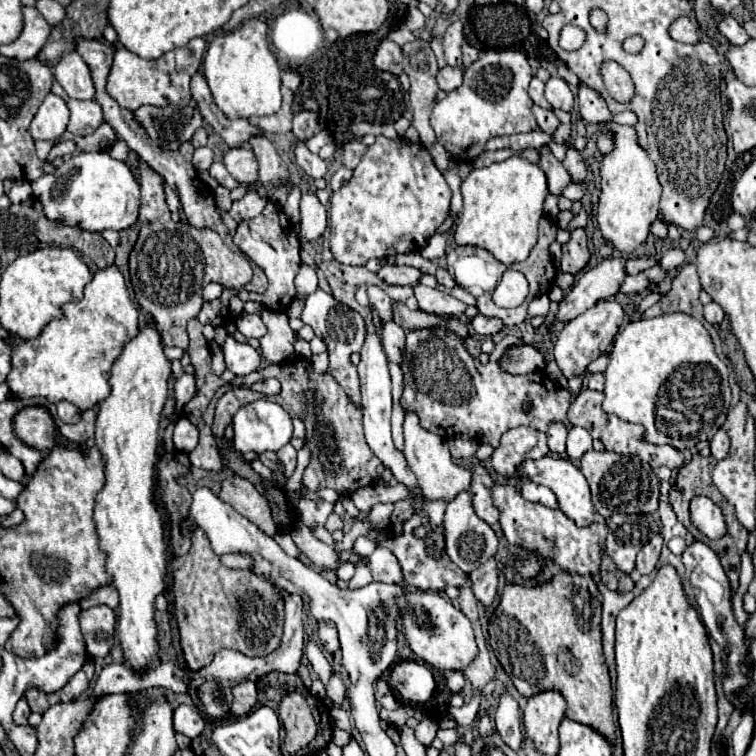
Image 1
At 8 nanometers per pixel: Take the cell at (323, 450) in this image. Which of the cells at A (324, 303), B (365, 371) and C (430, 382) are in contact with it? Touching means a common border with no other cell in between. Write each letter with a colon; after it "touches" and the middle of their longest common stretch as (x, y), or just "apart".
A: touches (343, 389)
B: touches (367, 442)
C: apart

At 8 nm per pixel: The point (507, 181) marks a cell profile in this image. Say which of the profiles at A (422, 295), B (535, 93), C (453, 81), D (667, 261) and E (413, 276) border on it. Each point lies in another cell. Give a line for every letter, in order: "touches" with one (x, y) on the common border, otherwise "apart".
A: apart
B: apart
C: apart
D: apart
E: apart

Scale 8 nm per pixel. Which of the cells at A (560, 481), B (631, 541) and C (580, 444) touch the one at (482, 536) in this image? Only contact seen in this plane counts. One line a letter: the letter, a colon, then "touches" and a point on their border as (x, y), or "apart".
A: apart
B: apart
C: apart

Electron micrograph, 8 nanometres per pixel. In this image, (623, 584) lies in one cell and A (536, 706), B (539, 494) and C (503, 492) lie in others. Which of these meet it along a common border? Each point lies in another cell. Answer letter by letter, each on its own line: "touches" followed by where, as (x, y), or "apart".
A: apart
B: apart
C: touches (600, 564)

